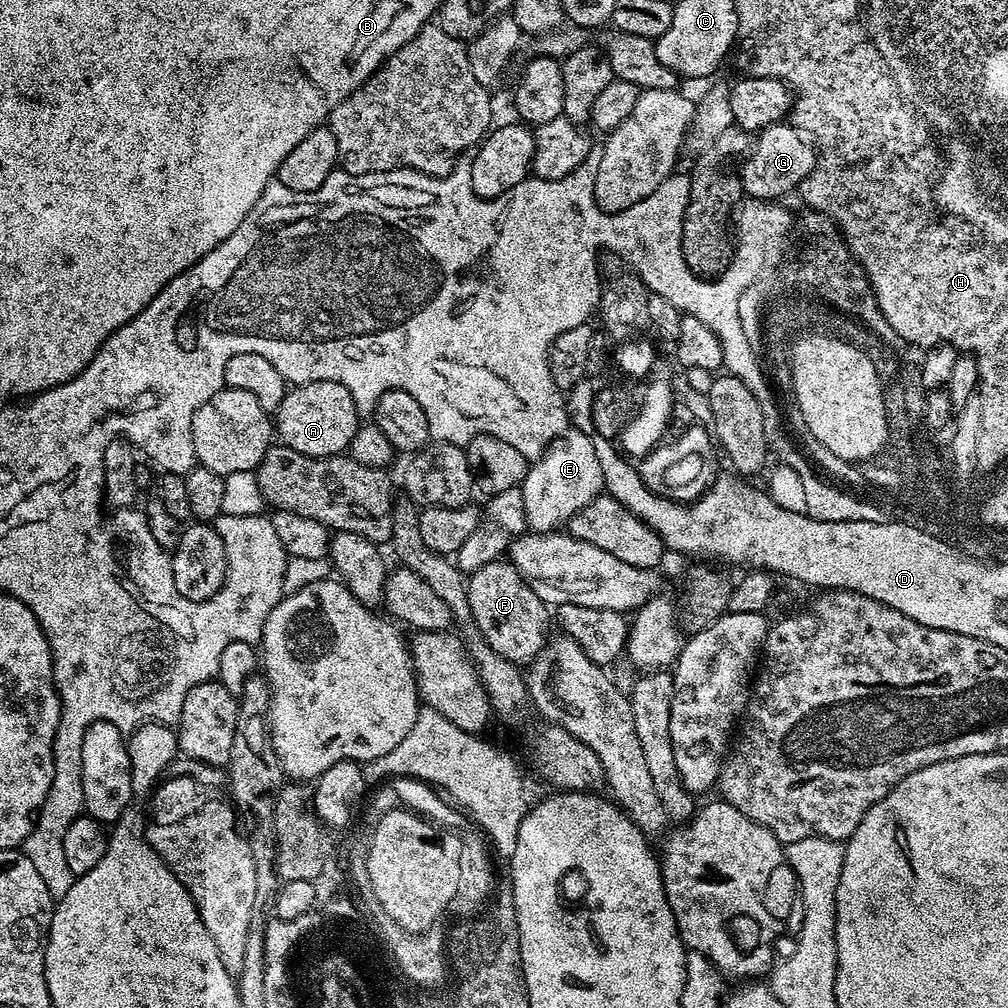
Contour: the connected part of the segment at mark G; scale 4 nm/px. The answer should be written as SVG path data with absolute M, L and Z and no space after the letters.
M781 122L763 128L755 137L750 151L743 157L738 175L745 193L753 200L779 201L787 192L795 193L800 183L816 165L816 150L811 139L791 123Z

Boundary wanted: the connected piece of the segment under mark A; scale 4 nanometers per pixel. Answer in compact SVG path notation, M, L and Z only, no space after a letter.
M306 382L289 387L274 413L274 432L279 443L285 444L287 448L298 450L298 454L307 456L339 456L347 453L350 442L361 423L362 417L356 411L356 403L350 390L346 390L346 386L338 382Z

